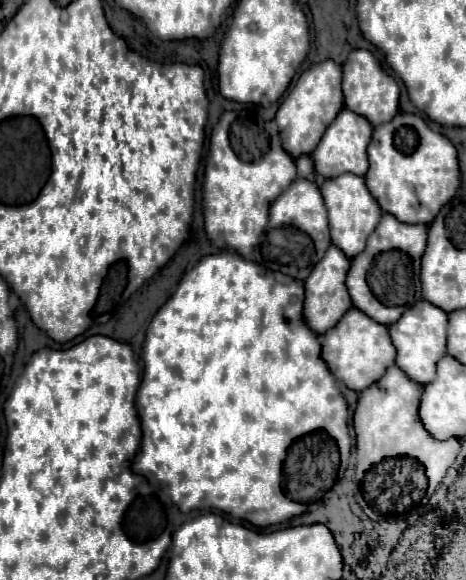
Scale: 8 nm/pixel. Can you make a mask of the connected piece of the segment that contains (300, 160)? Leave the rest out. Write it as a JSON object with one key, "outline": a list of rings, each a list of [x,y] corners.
{"outline":[[[299,155],[299,157],[295,159],[295,165],[297,165],[297,173],[299,173],[299,177],[309,179],[309,181],[315,181],[315,179],[317,179],[315,165],[313,165],[311,155]]]}

